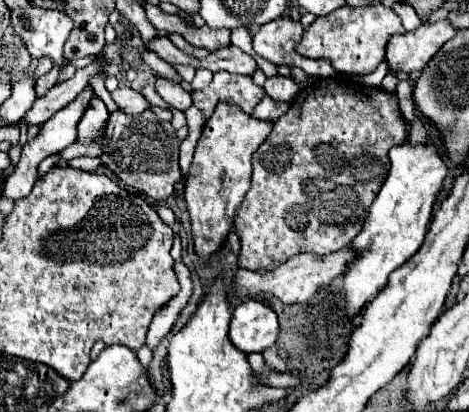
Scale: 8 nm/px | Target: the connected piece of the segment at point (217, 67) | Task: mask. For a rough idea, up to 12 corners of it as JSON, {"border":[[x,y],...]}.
{"border":[[234,45],[204,59],[186,55],[184,65],[212,73],[252,75],[256,61]]}

